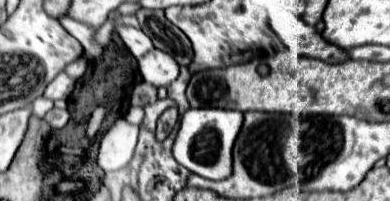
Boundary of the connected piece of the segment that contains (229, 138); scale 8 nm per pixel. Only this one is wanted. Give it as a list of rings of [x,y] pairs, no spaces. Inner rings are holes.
[[[189,107],[179,123],[179,131],[173,143],[175,159],[187,167],[191,173],[197,173],[205,179],[227,179],[233,171],[231,151],[237,139],[237,133],[243,123],[241,111],[231,109],[193,109]]]

